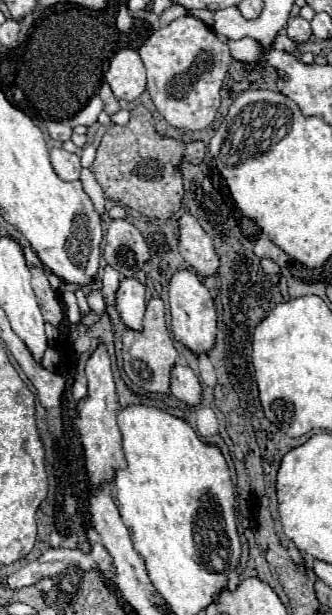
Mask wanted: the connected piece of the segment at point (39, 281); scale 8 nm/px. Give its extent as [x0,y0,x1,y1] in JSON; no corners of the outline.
[31,267,63,325]

